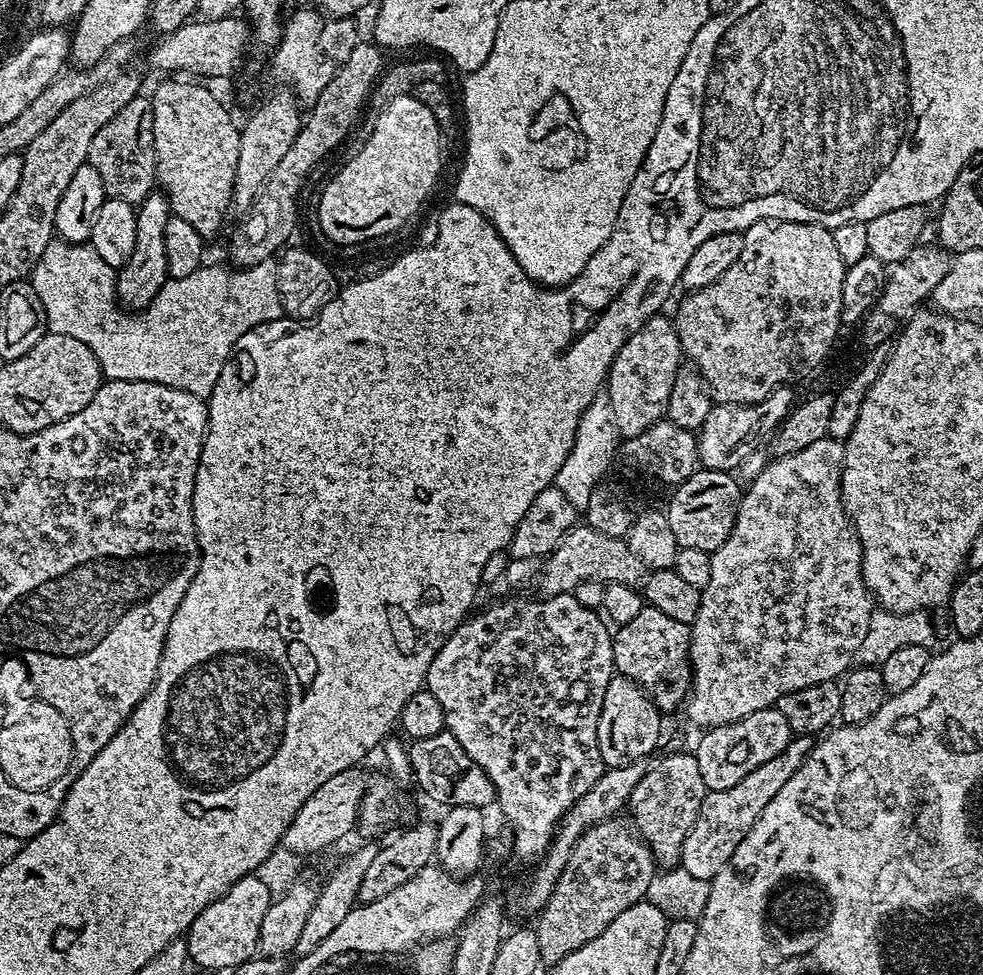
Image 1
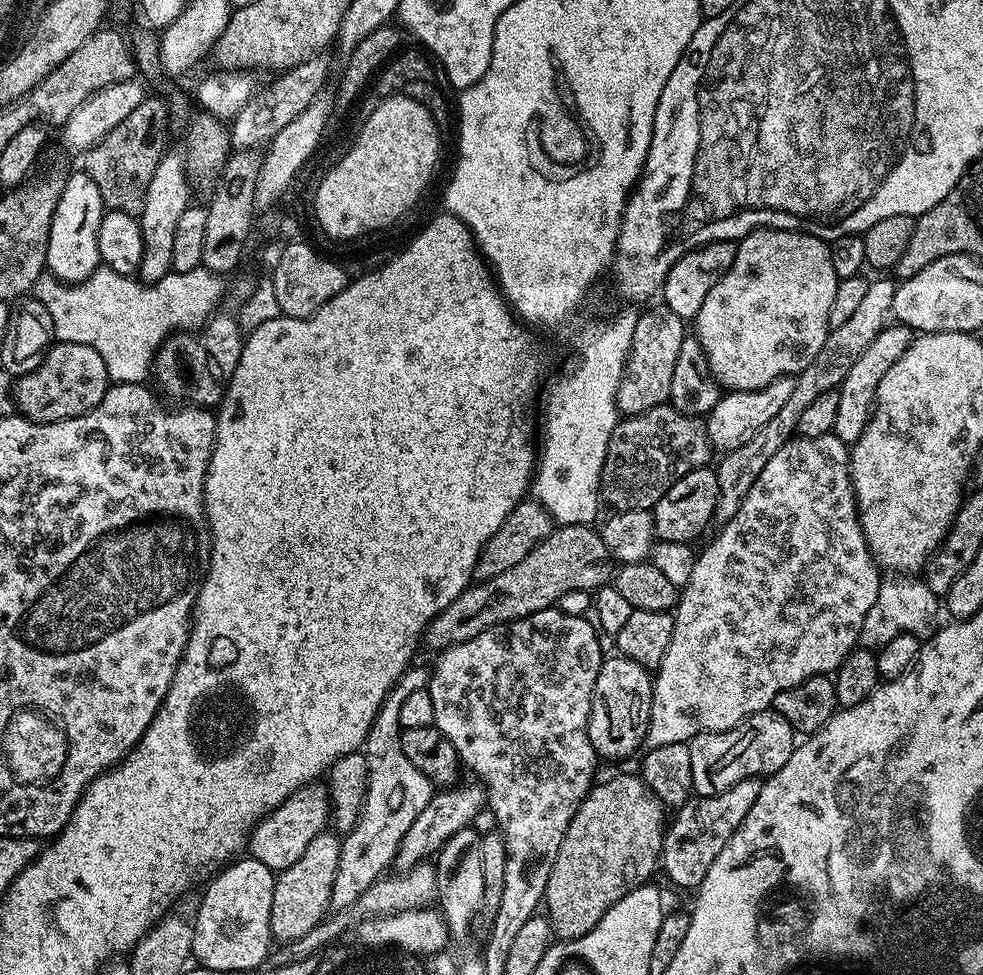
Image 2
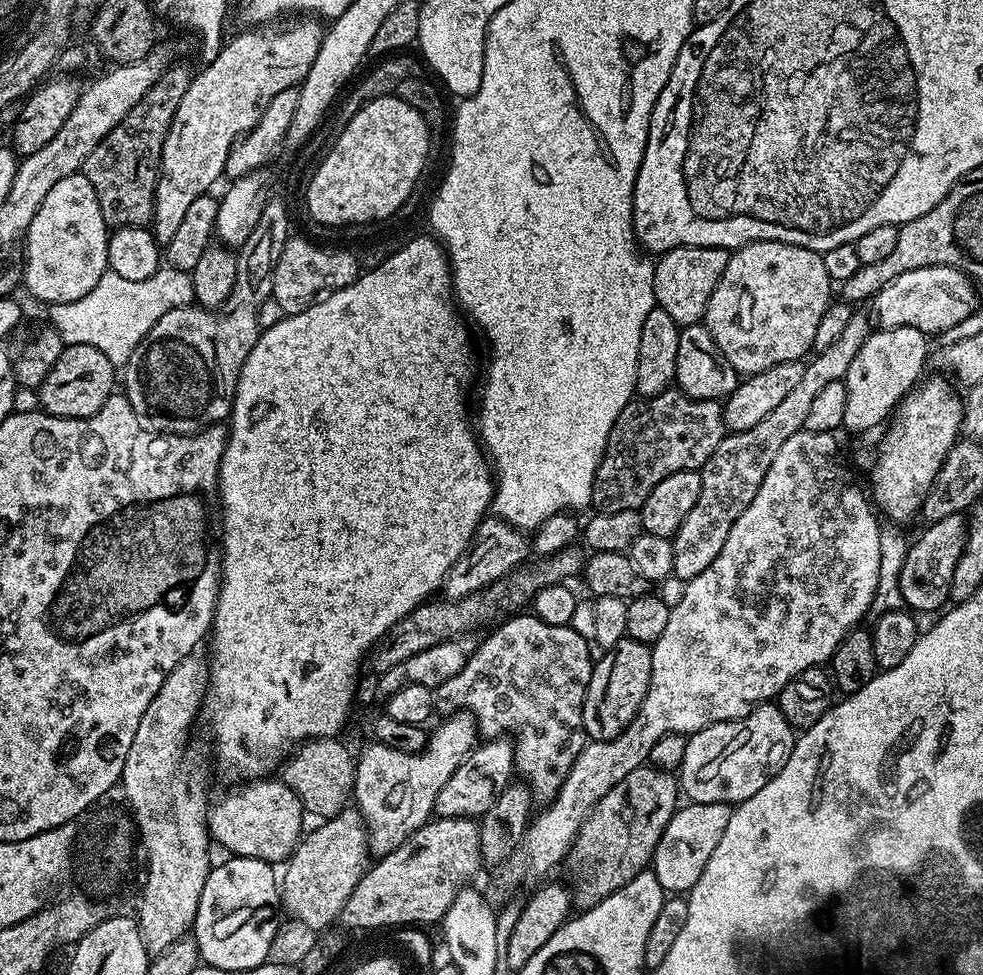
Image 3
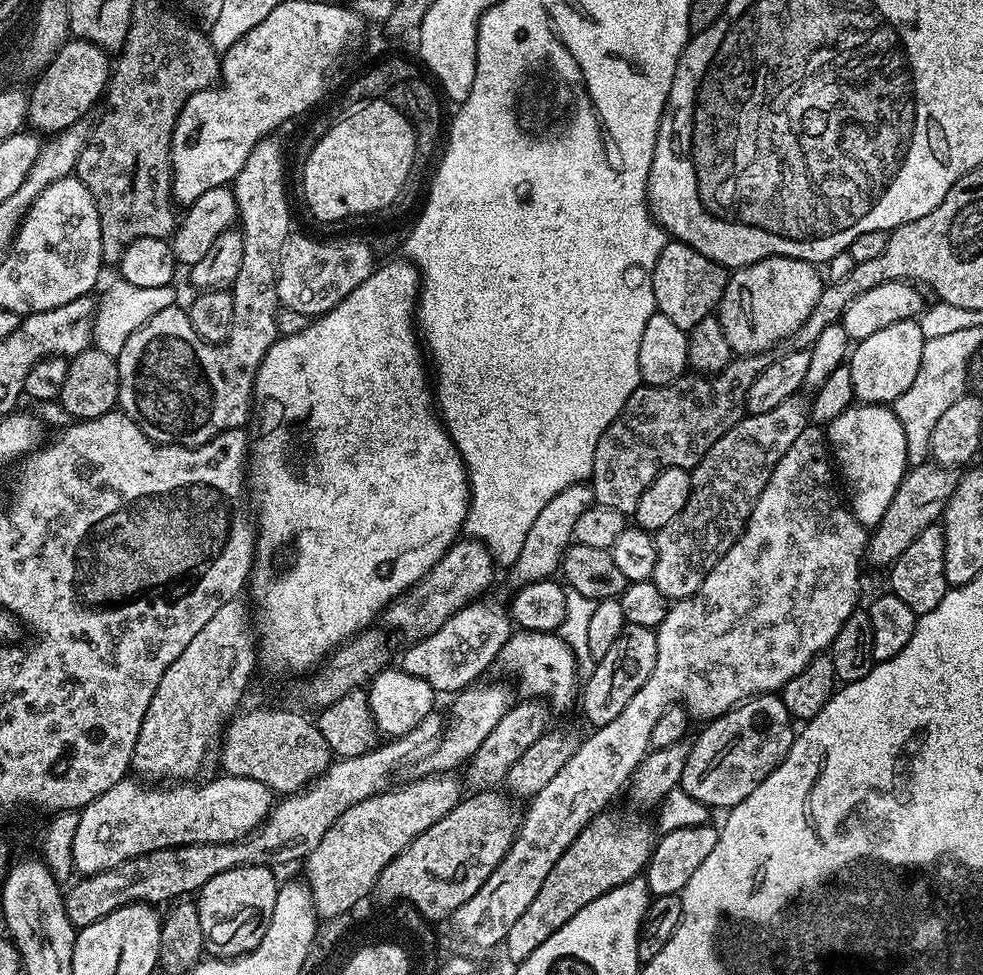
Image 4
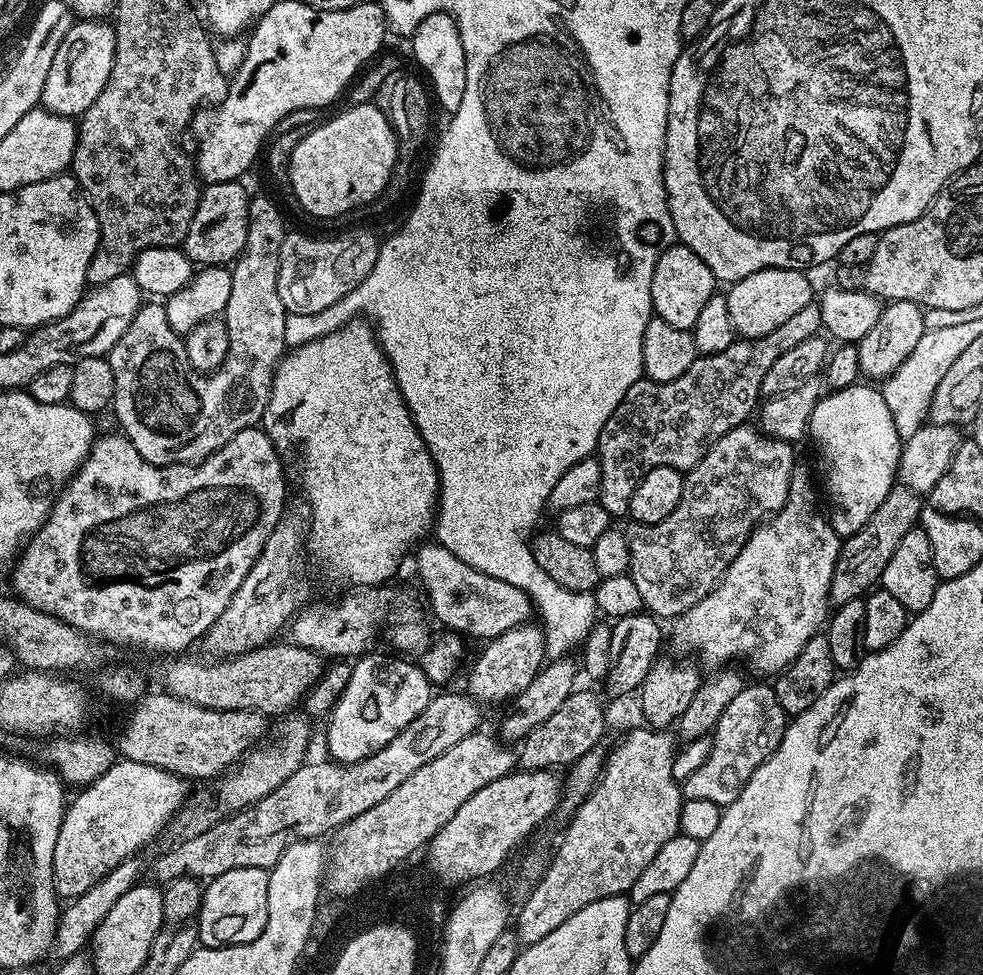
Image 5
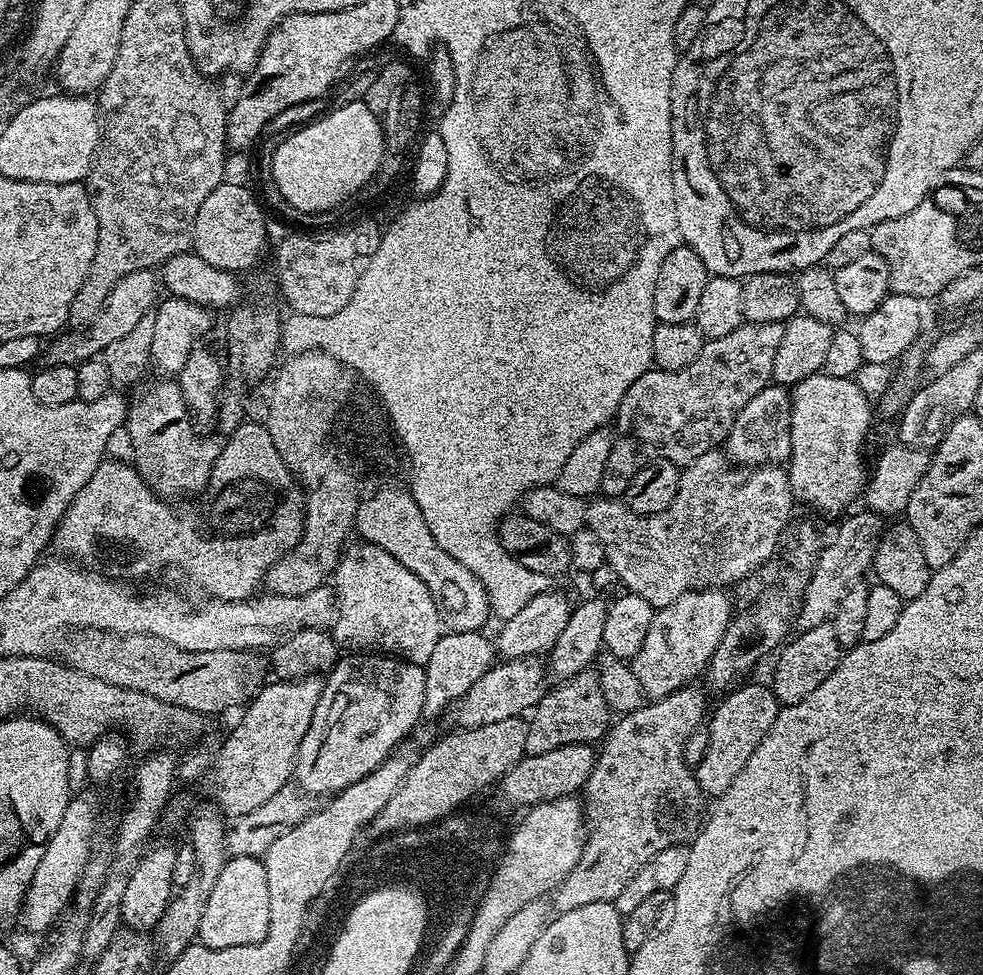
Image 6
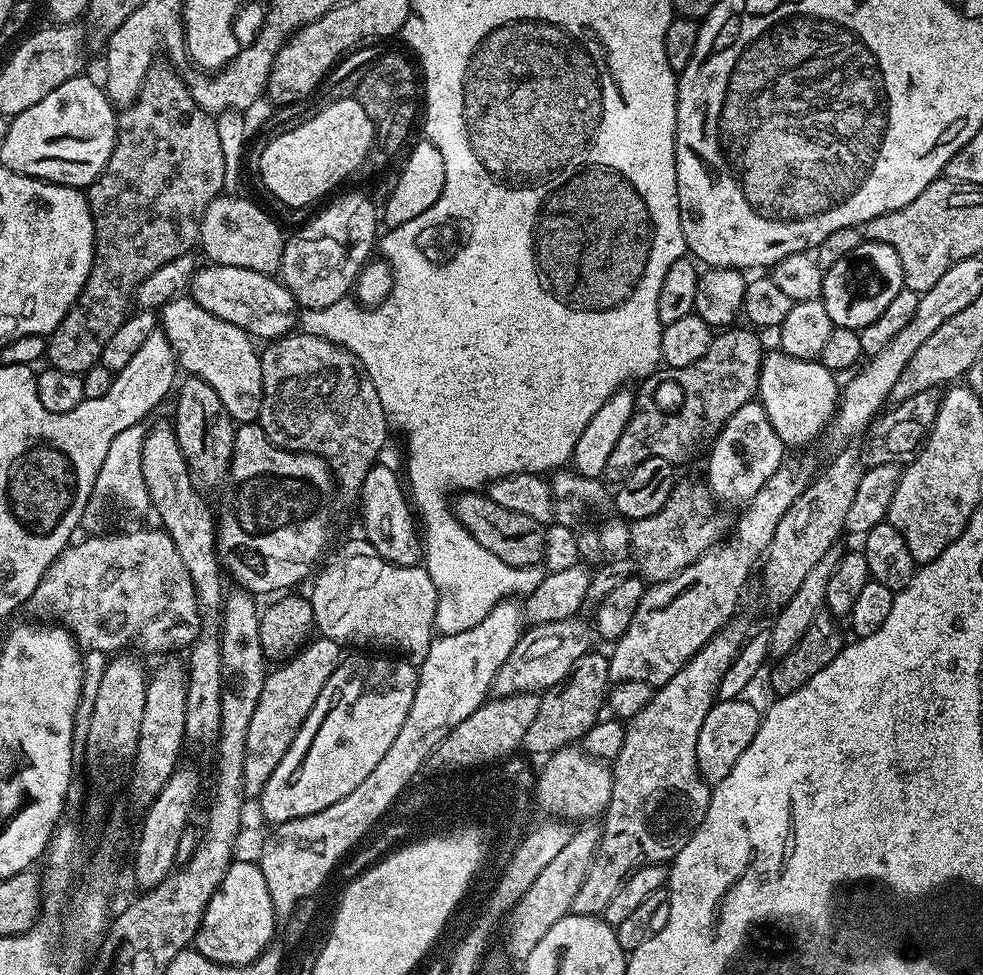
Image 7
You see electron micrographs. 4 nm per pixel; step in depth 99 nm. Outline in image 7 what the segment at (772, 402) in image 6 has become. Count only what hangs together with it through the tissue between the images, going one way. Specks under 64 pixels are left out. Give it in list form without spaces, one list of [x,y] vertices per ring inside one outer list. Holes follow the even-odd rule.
[[[756,398],[746,402],[746,406],[738,406],[738,410],[730,414],[711,444],[706,483],[713,501],[721,505],[746,505],[754,494],[758,494],[758,490],[762,490],[762,486],[766,486],[770,474],[774,474],[774,470],[778,470],[786,459],[786,445],[782,438],[778,438],[774,426],[770,426],[770,418]]]

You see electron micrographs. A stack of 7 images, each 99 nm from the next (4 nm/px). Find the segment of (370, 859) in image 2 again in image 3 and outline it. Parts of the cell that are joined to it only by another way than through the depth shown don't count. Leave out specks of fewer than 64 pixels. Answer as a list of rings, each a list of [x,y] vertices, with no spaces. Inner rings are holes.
[[[469,712],[451,713],[444,720],[434,732],[431,731],[425,749],[418,753],[392,748],[377,740],[370,741],[370,744],[357,753],[352,798],[368,831],[369,853],[373,857],[379,858],[392,853],[406,838],[428,823],[433,815],[438,792],[477,745],[479,728],[476,719]]]

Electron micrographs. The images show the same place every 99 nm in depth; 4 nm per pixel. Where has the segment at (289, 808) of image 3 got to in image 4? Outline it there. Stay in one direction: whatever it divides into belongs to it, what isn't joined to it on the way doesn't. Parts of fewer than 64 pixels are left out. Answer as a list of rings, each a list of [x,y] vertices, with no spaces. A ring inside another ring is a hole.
[[[220,774],[217,780],[207,780],[145,786],[139,779],[125,778],[110,786],[106,794],[79,809],[73,869],[81,877],[93,876],[154,850],[181,844],[234,844],[256,831],[274,807],[272,789],[254,778]]]

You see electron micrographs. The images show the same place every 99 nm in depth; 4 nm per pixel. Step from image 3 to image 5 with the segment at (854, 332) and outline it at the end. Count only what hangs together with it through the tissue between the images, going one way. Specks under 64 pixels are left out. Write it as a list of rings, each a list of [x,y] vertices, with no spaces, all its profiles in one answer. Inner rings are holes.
[[[745,422],[740,424],[734,430],[730,430],[730,434],[726,434],[722,438],[718,438],[718,442],[714,442],[714,446],[710,446],[710,450],[705,456],[697,462],[694,467],[687,469],[684,477],[684,489],[682,490],[682,498],[678,502],[678,506],[674,506],[674,511],[666,518],[662,518],[662,522],[654,522],[653,524],[637,524],[631,525],[632,529],[627,529],[626,539],[628,542],[628,572],[634,578],[634,586],[638,586],[638,594],[642,594],[645,609],[651,615],[657,618],[675,618],[681,616],[686,610],[690,610],[690,606],[694,606],[702,598],[706,598],[706,594],[710,594],[710,590],[720,581],[726,574],[726,570],[730,566],[730,562],[734,562],[734,558],[738,558],[738,554],[742,550],[742,546],[748,540],[749,534],[767,517],[774,512],[780,512],[782,506],[788,497],[790,490],[790,478],[792,477],[792,469],[797,467],[798,460],[792,453],[793,445],[787,440],[776,440],[772,436],[768,436],[765,432],[760,431],[759,427],[753,426],[751,423]]]

